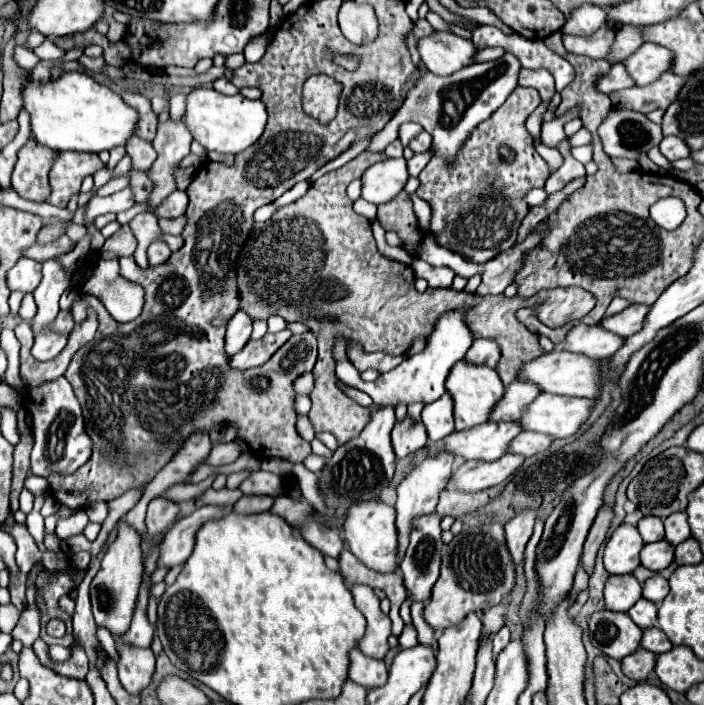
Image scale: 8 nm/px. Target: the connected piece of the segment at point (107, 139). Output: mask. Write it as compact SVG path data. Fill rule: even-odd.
M63 72L59 78L47 82L27 78L21 96L23 108L31 116L31 136L51 150L101 152L125 144L127 138L135 134L137 112L85 72Z

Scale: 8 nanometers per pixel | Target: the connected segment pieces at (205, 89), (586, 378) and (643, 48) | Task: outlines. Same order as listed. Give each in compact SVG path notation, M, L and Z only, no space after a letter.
M199 86L187 94L187 110L183 118L193 140L199 142L205 150L237 154L263 134L267 124L267 110L261 100L249 100L241 94L225 96L211 86Z
M549 352L541 354L539 358L533 358L525 362L519 368L517 374L519 380L533 382L541 392L549 394L561 394L561 396L583 396L583 398L595 398L599 392L599 362L589 360L587 356L573 354L573 352Z
M641 44L631 56L627 56L623 60L629 76L633 78L633 82L637 86L645 86L653 80L657 80L657 76L661 76L661 72L671 68L671 52L661 48L659 44Z

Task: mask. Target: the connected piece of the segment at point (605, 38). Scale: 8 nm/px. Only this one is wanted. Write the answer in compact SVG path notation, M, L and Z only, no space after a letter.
M603 24L591 36L563 36L563 44L573 54L585 54L590 58L606 59L609 53L609 42L613 42L614 34L609 24Z

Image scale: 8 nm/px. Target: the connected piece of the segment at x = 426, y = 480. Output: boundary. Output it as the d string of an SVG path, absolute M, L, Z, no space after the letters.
M441 454L435 458L427 458L423 460L399 486L397 486L397 560L401 562L401 558L405 556L405 550L409 546L409 532L413 528L413 520L419 516L427 516L435 512L437 506L437 498L439 492L447 486L449 480L449 472L453 468L453 456L451 454Z

